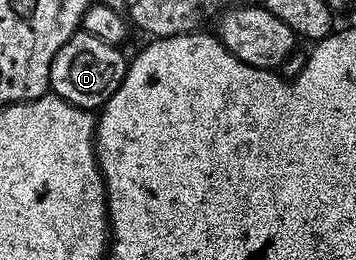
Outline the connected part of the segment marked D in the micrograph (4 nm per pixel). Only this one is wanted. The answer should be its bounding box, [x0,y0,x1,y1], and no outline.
[50,32,128,109]

